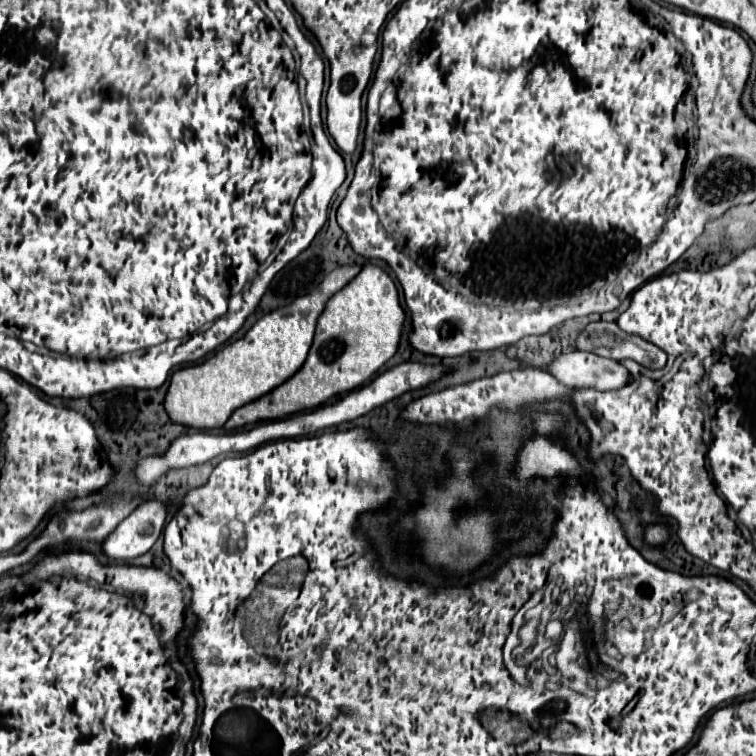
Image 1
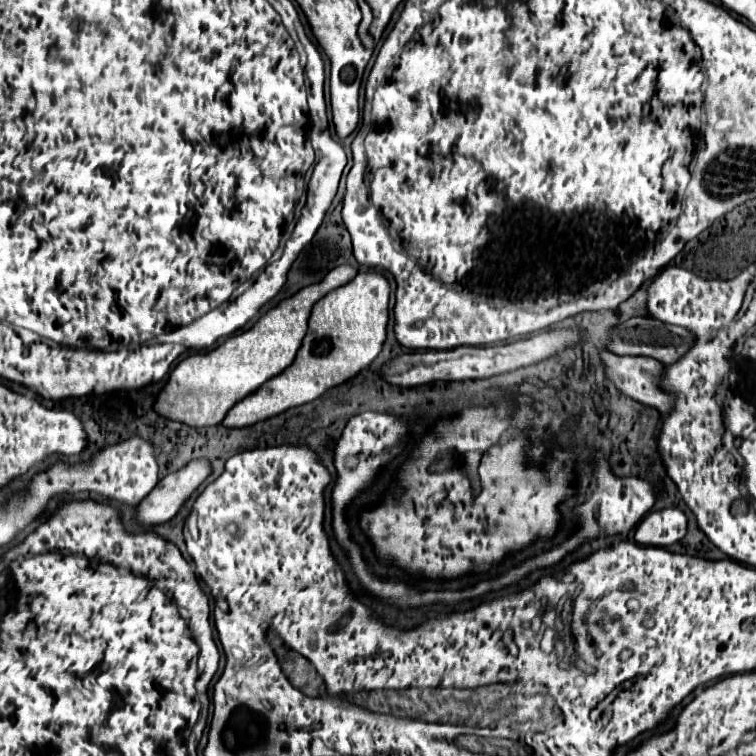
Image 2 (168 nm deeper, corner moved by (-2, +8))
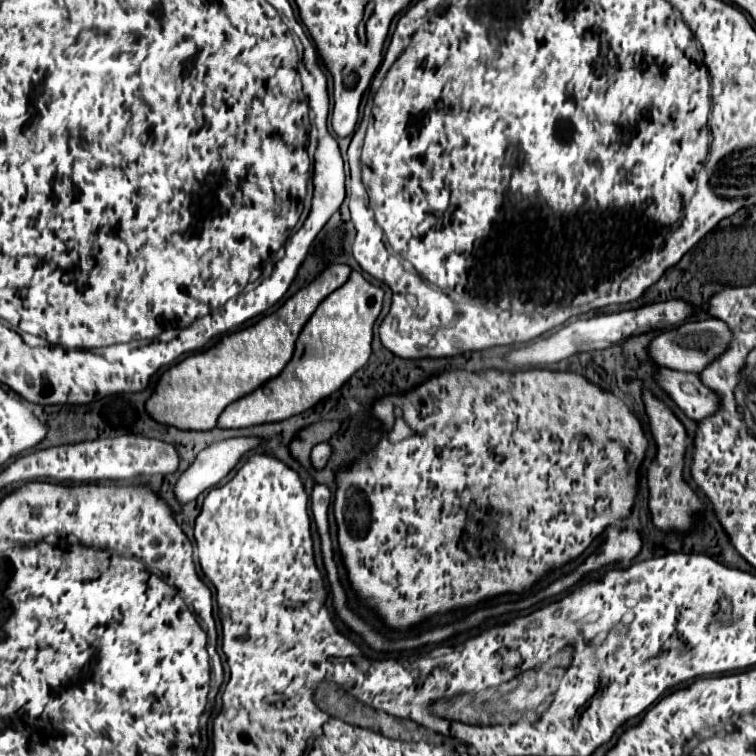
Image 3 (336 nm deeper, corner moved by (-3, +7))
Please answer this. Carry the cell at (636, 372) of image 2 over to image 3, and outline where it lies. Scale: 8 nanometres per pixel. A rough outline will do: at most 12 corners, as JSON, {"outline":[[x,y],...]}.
{"outline":[[658,369],[658,385],[690,419],[718,411],[698,373]]}

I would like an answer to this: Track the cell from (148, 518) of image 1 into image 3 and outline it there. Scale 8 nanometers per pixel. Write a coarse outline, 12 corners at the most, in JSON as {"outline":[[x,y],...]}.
{"outline":[[232,437],[198,453],[174,493],[194,501],[262,443]]}

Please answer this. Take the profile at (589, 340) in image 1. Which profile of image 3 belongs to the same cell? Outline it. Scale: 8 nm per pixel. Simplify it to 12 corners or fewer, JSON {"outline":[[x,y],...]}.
{"outline":[[720,319],[688,321],[658,335],[650,357],[700,373],[734,335]]}

